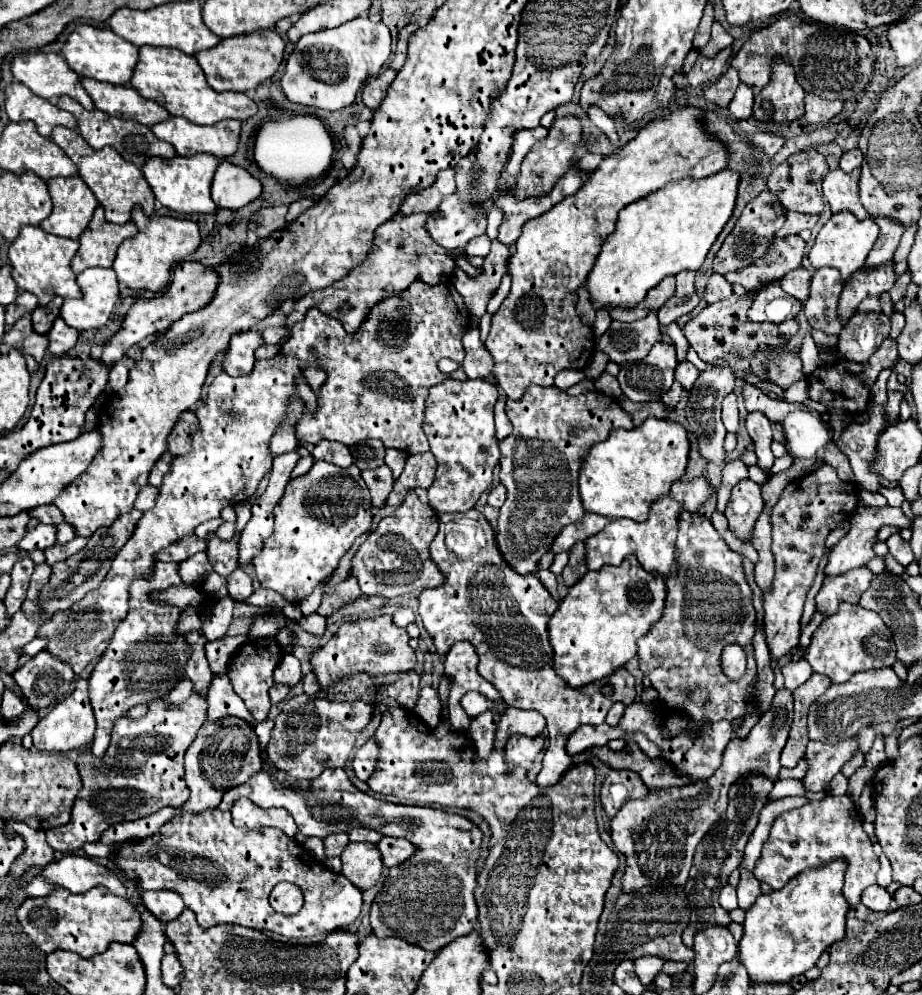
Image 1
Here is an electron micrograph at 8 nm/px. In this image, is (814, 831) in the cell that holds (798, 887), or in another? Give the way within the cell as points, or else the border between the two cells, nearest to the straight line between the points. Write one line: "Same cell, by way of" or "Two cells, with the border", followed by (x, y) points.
Two cells, with the border (773, 890), (783, 889), (796, 875), (804, 871), (826, 867), (832, 861), (841, 859), (846, 864), (842, 893), (848, 905), (853, 909)

